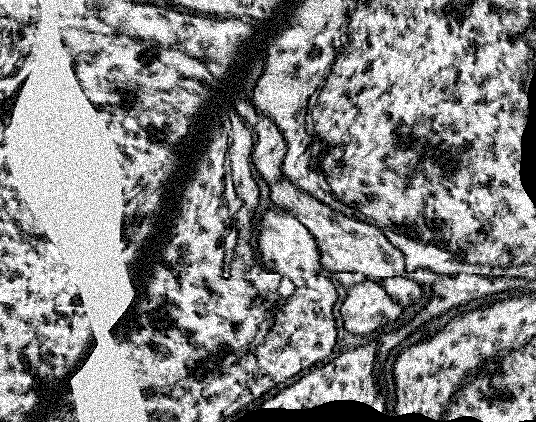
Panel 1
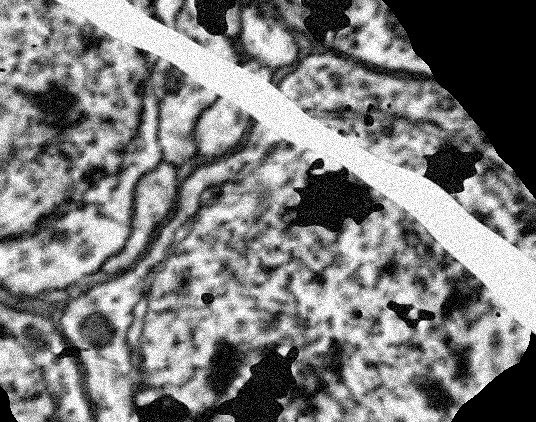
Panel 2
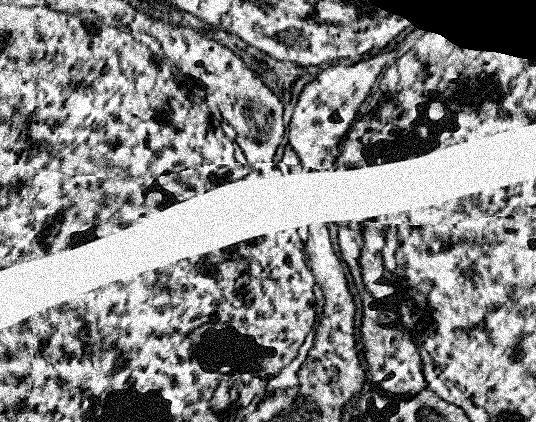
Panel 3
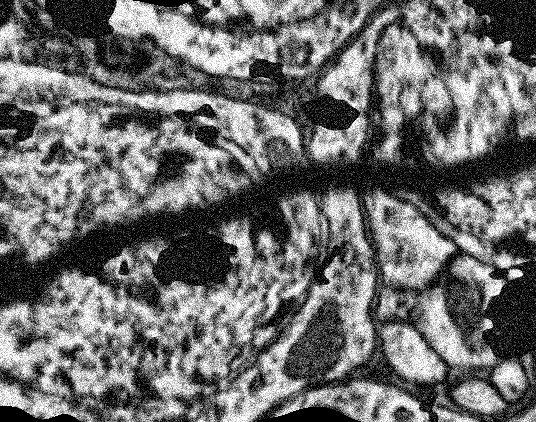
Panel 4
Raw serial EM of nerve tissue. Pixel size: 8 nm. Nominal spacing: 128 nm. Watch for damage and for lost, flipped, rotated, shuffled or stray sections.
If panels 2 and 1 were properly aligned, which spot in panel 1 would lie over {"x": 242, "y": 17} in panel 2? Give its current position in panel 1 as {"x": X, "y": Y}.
{"x": 406, "y": 315}

